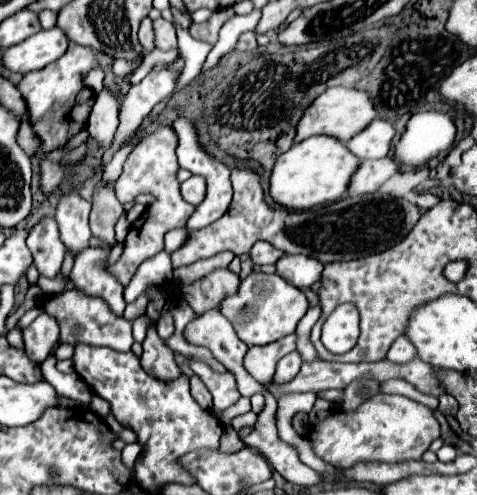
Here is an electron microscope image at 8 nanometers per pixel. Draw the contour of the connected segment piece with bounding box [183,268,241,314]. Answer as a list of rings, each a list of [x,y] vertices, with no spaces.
[[[221,268],[197,282],[185,286],[183,298],[197,314],[207,312],[207,310],[217,310],[217,308],[221,308],[221,302],[227,296],[233,296],[237,292],[239,282],[241,282],[239,276],[235,276],[227,268]]]

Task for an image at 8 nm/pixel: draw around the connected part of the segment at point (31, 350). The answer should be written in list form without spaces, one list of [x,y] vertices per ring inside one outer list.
[[[41,314],[27,328],[23,328],[25,350],[31,360],[45,360],[47,354],[59,344],[59,324],[53,316]]]

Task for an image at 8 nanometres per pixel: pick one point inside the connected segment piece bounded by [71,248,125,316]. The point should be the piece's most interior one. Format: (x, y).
(90, 274)

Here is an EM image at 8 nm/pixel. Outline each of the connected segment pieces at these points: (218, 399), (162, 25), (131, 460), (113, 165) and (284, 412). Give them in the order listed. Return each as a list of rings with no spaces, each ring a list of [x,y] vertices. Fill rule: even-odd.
[[[191,362],[191,370],[203,380],[203,384],[209,388],[211,396],[213,396],[213,408],[215,410],[225,410],[229,406],[233,406],[239,400],[239,390],[235,384],[235,376],[231,372],[219,374],[215,370],[211,370],[209,366],[201,364],[201,362]]]
[[[163,18],[153,20],[153,34],[155,34],[155,48],[159,50],[175,50],[177,48],[177,34],[175,24]]]
[[[127,444],[123,448],[123,464],[129,468],[131,478],[133,478],[133,466],[135,466],[135,460],[137,460],[139,452],[141,452],[141,446],[139,444]]]
[[[123,146],[115,156],[113,156],[113,160],[105,166],[105,170],[103,170],[103,178],[101,178],[101,182],[113,182],[113,180],[117,180],[119,178],[119,174],[121,174],[121,168],[123,168],[123,162],[125,162],[125,158],[129,156],[129,152],[131,152],[131,148],[133,146]]]
[[[291,392],[291,394],[283,394],[279,398],[277,416],[281,416],[281,418],[293,418],[297,412],[309,414],[311,408],[313,408],[313,404],[315,404],[315,392],[305,392],[305,394]]]

